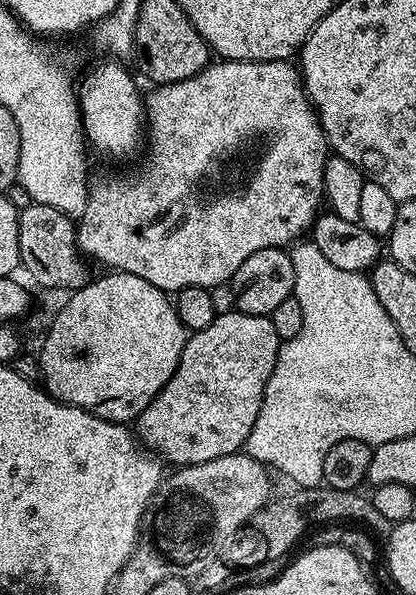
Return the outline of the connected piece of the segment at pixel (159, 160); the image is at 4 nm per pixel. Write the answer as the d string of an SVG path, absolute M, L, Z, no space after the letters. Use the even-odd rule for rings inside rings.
M225 59L215 60L213 63L201 69L196 75L192 75L183 81L177 81L171 85L160 85L151 88L149 97L144 101L144 129L148 134L148 144L146 149L146 162L142 165L142 170L139 171L135 177L110 177L107 181L102 181L98 186L89 190L86 206L84 207L84 215L77 218L76 221L76 240L78 242L78 251L83 258L89 259L91 262L99 261L102 265L107 265L105 268L110 271L117 271L120 273L131 273L132 275L140 275L140 279L148 279L148 283L152 283L152 287L163 291L177 291L184 287L204 287L210 289L211 287L222 287L229 282L231 277L236 275L236 271L240 267L240 263L244 263L244 259L248 259L248 255L252 255L261 249L281 249L289 246L291 243L297 242L298 237L302 232L309 230L313 226L314 218L319 216L320 208L324 201L324 194L322 192L322 184L324 183L324 167L326 166L326 158L328 156L328 146L326 143L326 136L322 130L322 125L318 122L318 114L314 111L314 106L310 104L310 98L306 95L306 90L302 87L302 75L297 68L290 66L289 60L284 61L227 61Z

